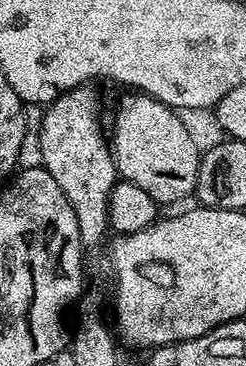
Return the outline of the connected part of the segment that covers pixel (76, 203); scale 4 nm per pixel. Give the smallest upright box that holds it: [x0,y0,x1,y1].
[40,83,118,250]

